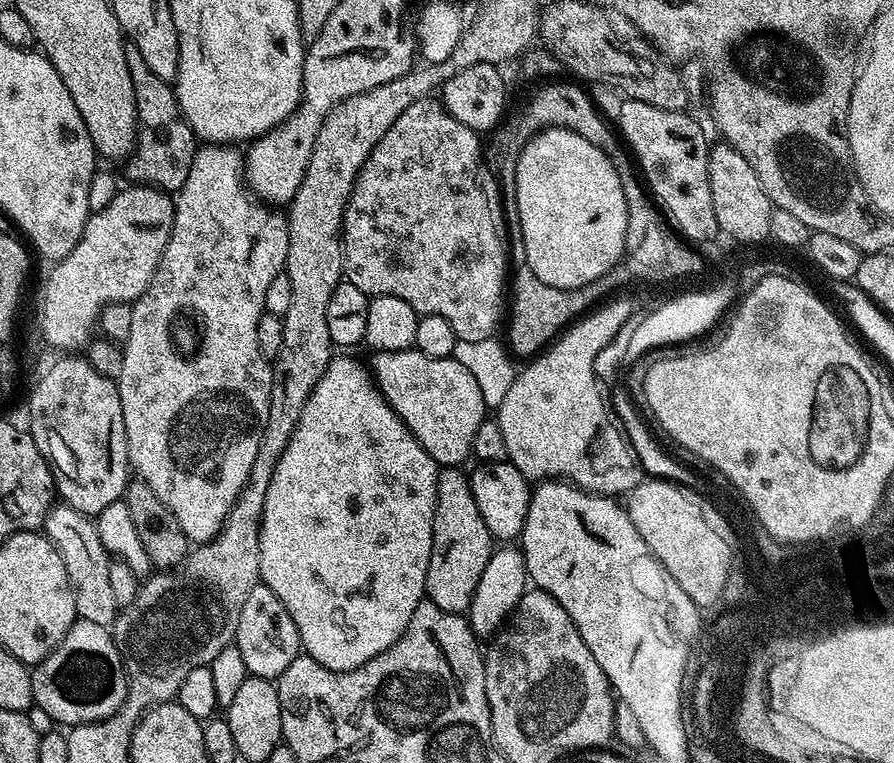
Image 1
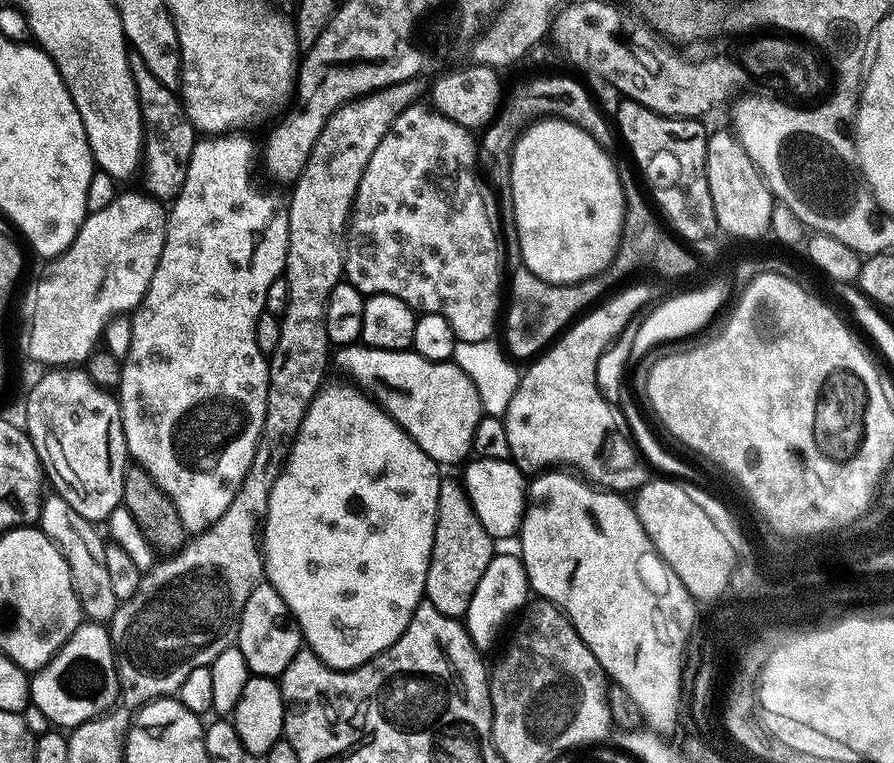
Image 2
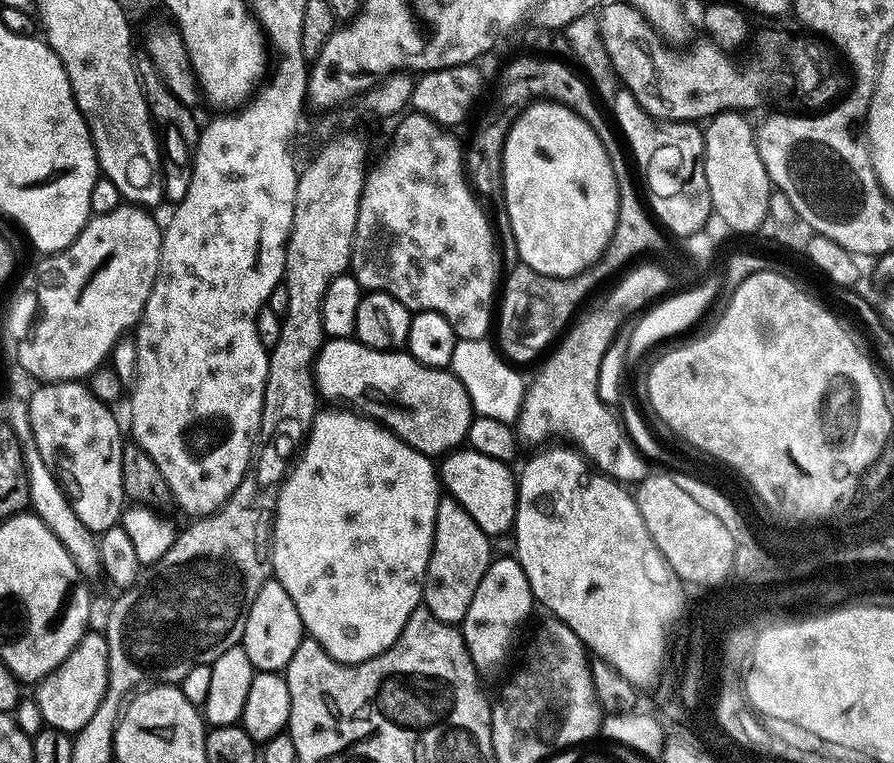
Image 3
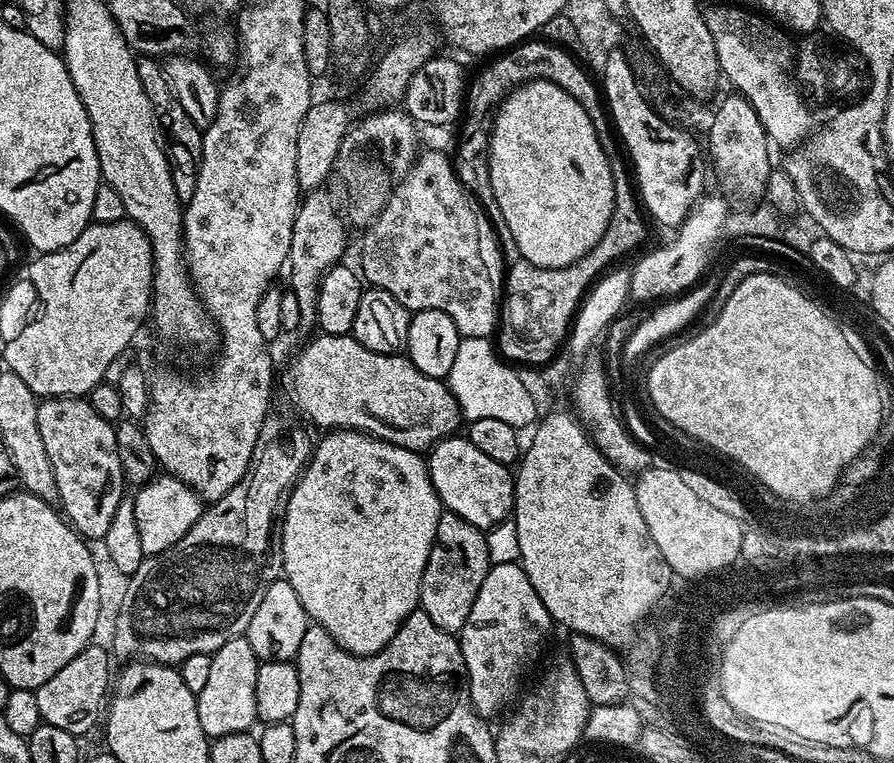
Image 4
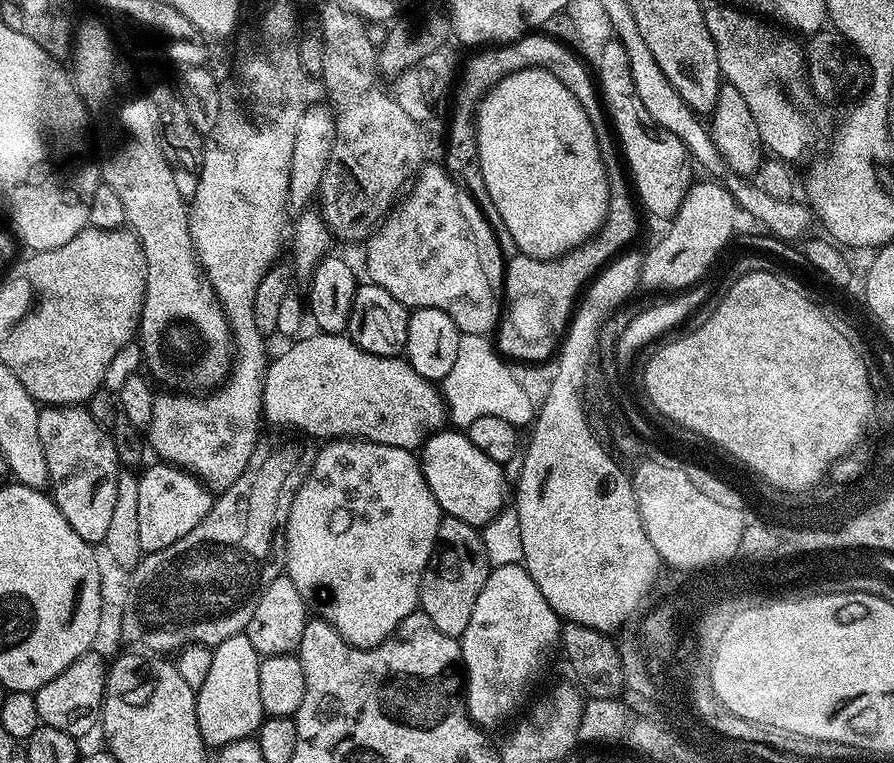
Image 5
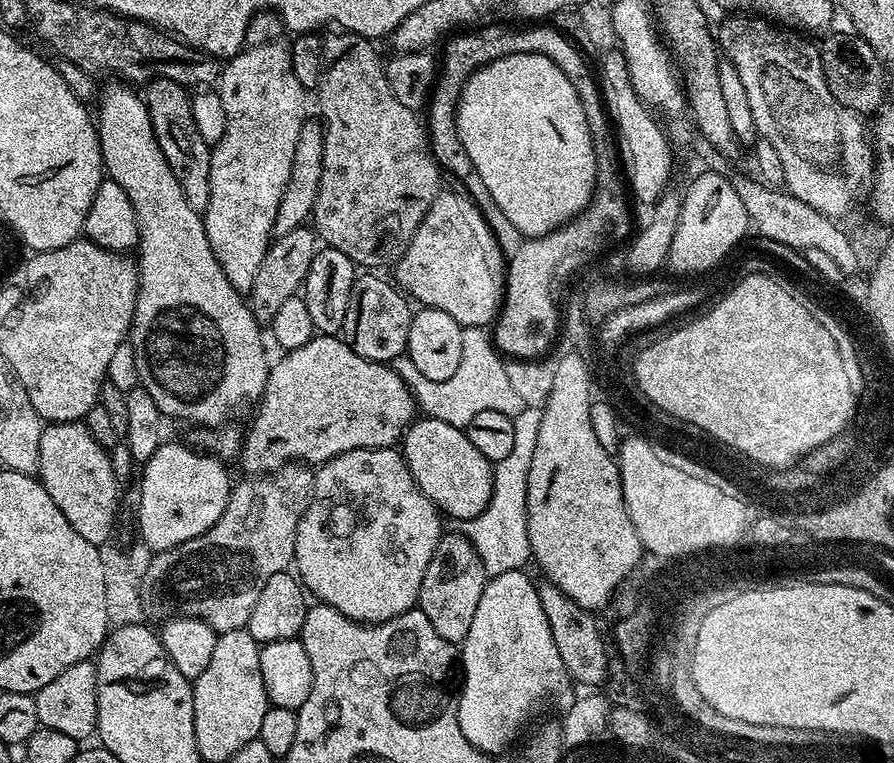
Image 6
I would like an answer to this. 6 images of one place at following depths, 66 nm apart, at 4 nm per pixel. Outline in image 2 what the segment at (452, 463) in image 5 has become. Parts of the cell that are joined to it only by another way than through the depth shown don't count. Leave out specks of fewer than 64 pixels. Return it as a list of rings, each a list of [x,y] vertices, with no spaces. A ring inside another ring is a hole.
[[[472,458],[463,465],[463,468],[464,495],[468,497],[474,514],[478,514],[478,522],[482,522],[482,530],[486,530],[486,534],[490,534],[496,542],[508,540],[511,536],[513,539],[519,533],[526,507],[526,479],[524,480],[525,473],[520,465],[512,460]]]

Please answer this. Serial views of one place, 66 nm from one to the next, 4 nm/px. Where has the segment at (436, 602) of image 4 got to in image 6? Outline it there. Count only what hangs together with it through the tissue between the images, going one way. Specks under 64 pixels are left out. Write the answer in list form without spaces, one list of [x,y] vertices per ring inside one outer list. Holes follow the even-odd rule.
[[[445,531],[441,535],[430,558],[430,566],[426,566],[426,574],[422,578],[418,607],[424,611],[426,618],[430,618],[440,637],[460,646],[466,634],[470,634],[470,621],[474,619],[474,610],[478,610],[478,598],[482,598],[482,590],[488,585],[490,577],[482,566],[478,550],[474,550],[467,536],[456,532]]]

